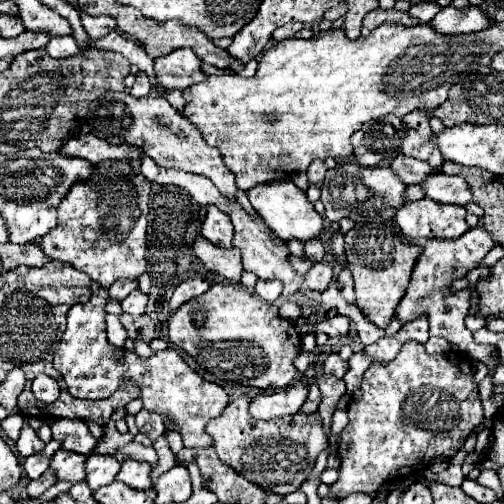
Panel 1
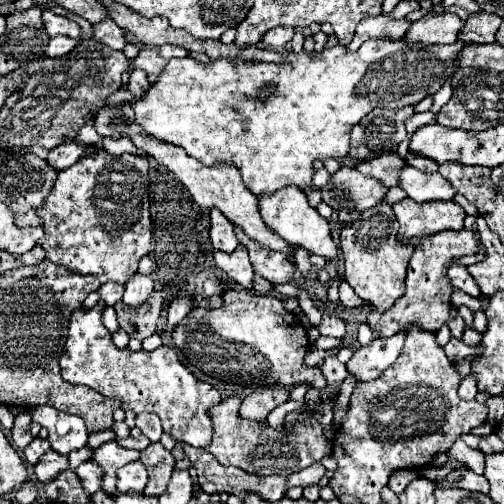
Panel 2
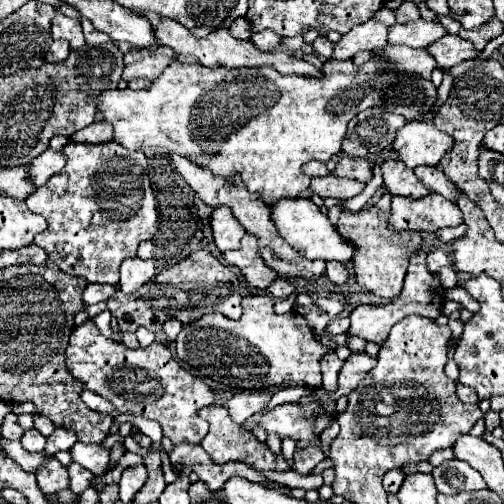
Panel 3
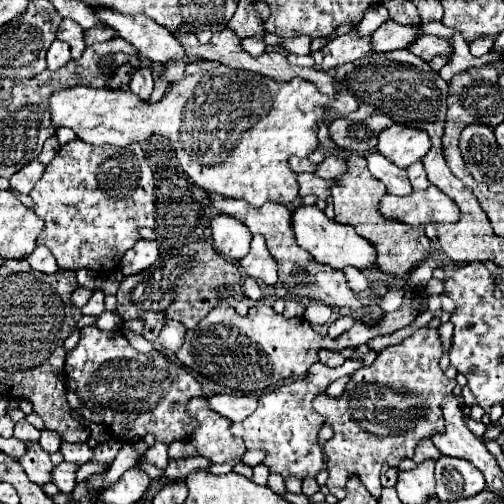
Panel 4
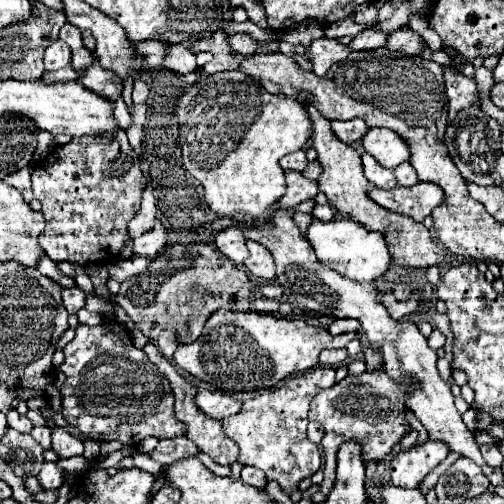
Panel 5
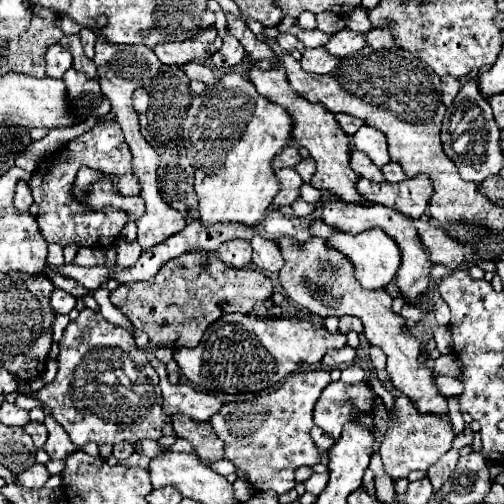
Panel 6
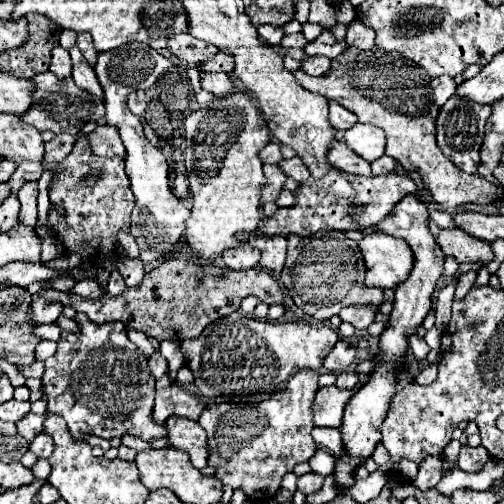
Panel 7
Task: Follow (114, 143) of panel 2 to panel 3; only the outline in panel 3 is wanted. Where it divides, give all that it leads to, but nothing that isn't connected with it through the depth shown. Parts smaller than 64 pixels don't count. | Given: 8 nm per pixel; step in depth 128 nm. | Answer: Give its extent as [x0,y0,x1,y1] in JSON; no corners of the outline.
[70,122,112,144]

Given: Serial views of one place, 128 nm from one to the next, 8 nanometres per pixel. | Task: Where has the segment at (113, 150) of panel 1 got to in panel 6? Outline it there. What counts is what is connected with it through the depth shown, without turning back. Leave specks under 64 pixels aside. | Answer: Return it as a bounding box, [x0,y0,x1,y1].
[14,180,32,212]

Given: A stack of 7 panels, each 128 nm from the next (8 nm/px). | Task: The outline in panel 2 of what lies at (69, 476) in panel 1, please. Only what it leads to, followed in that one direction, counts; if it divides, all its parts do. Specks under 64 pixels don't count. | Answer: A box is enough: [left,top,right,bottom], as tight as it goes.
[34,450,68,482]

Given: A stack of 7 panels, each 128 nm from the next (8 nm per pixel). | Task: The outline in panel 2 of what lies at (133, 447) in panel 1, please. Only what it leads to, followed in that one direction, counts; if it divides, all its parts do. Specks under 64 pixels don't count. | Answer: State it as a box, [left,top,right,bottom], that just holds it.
[90,440,140,498]

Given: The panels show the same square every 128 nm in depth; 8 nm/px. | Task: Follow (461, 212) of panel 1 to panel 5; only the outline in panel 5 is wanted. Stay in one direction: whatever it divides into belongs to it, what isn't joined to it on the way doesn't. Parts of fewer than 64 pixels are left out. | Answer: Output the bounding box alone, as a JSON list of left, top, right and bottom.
[368,182,444,222]

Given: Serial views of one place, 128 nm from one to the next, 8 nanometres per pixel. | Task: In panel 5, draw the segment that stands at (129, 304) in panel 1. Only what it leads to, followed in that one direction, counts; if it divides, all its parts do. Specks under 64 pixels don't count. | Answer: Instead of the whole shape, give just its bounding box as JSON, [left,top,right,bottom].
[134,220,172,256]

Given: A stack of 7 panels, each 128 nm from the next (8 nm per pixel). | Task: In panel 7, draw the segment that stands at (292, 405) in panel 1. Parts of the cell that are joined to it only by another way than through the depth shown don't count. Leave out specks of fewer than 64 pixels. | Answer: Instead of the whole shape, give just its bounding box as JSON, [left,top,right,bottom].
[152,382,204,424]

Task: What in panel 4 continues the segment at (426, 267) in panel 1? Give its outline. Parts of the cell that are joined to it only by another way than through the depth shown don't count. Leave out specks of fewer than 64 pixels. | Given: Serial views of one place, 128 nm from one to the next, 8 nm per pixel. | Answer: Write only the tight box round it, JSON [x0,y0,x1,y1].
[176,292,418,396]

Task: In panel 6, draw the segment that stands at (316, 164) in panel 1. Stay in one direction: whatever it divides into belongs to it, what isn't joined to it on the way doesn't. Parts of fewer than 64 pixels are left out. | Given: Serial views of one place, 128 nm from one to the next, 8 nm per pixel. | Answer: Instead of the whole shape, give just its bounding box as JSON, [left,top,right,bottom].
[272,146,302,168]

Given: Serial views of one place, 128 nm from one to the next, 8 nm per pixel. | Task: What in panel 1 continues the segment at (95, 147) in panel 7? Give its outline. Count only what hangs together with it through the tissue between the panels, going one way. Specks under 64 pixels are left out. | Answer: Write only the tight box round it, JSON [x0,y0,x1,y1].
[36,160,152,288]

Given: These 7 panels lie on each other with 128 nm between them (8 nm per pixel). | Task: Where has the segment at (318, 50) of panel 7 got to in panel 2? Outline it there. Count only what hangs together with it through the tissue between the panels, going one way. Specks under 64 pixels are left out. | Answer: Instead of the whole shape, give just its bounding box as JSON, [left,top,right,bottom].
[402,12,464,46]

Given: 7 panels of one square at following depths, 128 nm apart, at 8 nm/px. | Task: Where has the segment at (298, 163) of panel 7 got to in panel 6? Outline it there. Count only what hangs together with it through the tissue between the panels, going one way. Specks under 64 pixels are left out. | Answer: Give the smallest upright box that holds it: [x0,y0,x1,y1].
[294,158,316,182]

